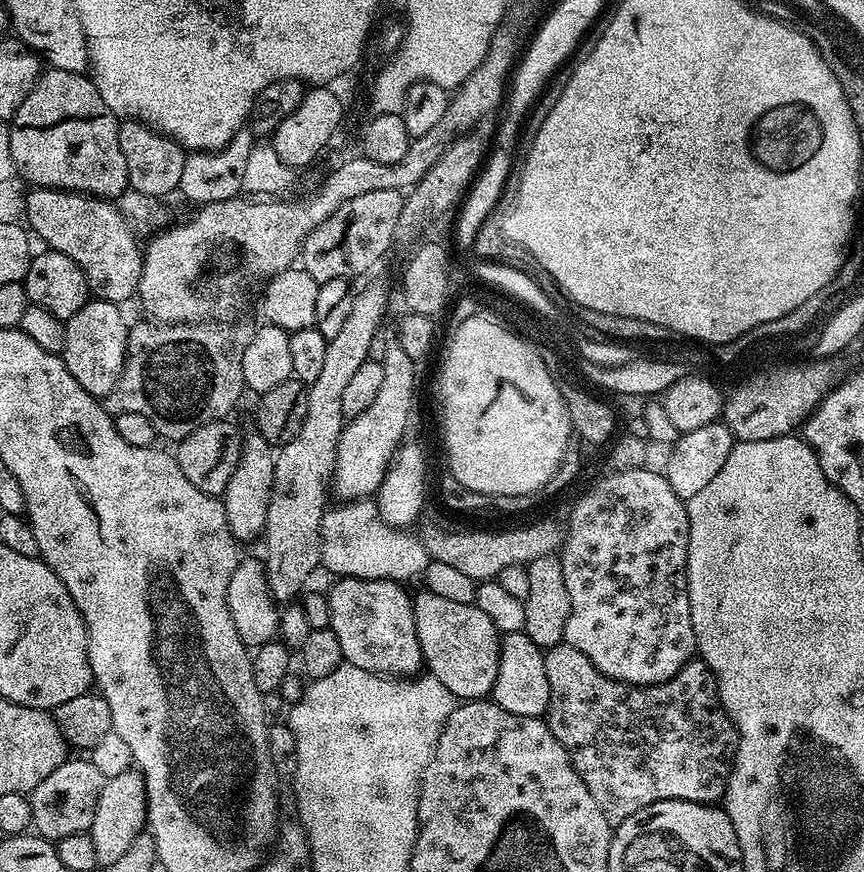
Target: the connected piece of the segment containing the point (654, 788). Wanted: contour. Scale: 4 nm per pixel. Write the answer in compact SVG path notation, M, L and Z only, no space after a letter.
M563 642L544 652L544 665L546 666L546 678L550 682L550 702L546 713L548 729L554 734L554 738L558 738L558 742L562 742L578 778L582 778L582 782L586 782L586 790L590 790L590 798L594 798L594 802L598 802L598 810L602 810L602 814L606 814L608 821L625 820L630 818L630 814L638 814L638 810L663 800L685 800L686 802L711 805L723 801L724 788L728 784L730 761L733 759L738 737L732 719L724 713L724 708L720 705L720 696L716 692L716 679L713 678L712 671L706 667L703 660L699 658L689 660L686 666L682 666L682 670L678 670L678 674L674 674L674 678L657 684L623 684L618 682L614 678L602 674L590 662L590 658L586 658L586 654L574 650L574 646Z

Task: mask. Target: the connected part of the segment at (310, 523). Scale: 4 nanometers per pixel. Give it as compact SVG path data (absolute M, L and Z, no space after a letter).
M372 284L369 288L362 289L361 292L359 289L353 295L350 314L346 314L346 318L335 329L336 336L334 334L328 336L326 354L317 380L307 385L306 418L298 434L294 434L290 442L279 445L275 453L274 482L270 494L270 506L266 510L266 526L262 537L262 543L268 547L268 557L263 557L262 563L268 579L268 589L272 599L277 602L295 601L309 587L308 579L315 574L316 568L318 570L321 567L320 523L323 521L326 505L329 503L327 500L330 500L330 485L336 461L338 438L346 423L346 417L342 414L342 394L346 391L350 378L358 371L358 366L362 366L362 362L369 359L370 342L377 340L379 332L376 331L379 330L380 323L383 322L387 312L388 292L382 285Z

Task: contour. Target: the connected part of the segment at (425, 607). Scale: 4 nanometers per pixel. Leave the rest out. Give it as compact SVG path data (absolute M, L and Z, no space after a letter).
M420 590L412 596L412 609L414 610L414 626L418 630L418 646L422 650L423 667L431 676L438 678L450 694L454 694L457 701L483 700L491 697L494 678L498 678L498 658L500 657L500 641L502 634L490 622L490 617L482 614L473 602L453 602L451 598L441 598L427 590Z

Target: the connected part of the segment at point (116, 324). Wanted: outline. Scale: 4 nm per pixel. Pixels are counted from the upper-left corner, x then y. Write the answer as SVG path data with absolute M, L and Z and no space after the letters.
M89 299L88 303L66 321L63 358L66 370L74 374L78 386L94 397L102 398L114 390L124 369L124 359L128 353L129 321L124 321L121 305L105 300Z

